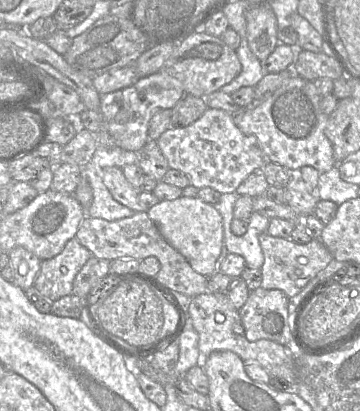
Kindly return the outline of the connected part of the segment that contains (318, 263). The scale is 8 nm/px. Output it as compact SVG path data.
M264 232L259 235L259 243L264 254L261 287L281 290L288 298L301 292L333 260L320 238L313 238L305 244L297 244L291 239L273 237Z

